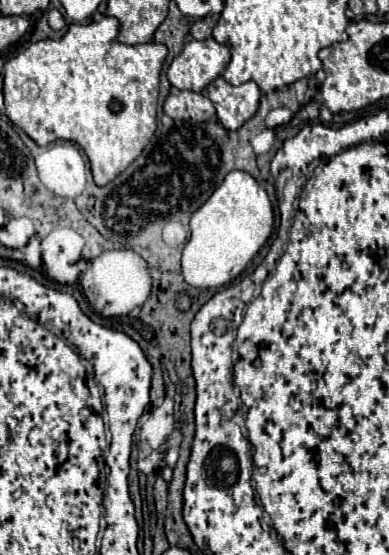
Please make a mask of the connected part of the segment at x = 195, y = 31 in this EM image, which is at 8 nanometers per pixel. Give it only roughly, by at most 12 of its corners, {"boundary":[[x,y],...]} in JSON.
{"boundary":[[215,17],[195,21],[191,25],[193,39],[209,39]]}

